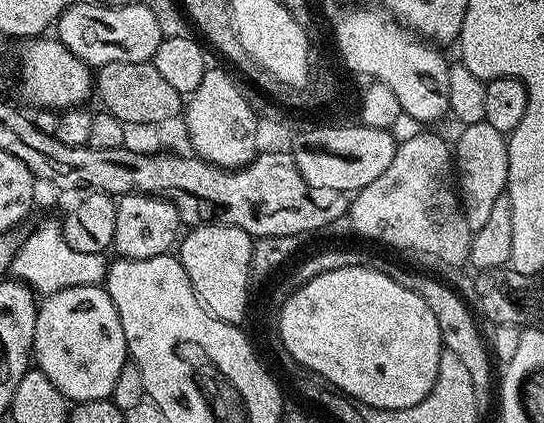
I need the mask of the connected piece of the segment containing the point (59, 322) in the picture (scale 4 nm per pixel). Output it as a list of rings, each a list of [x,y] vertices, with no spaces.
[[[76,285],[48,294],[37,311],[31,357],[36,368],[41,369],[43,375],[55,383],[55,387],[59,387],[66,401],[76,403],[112,398],[115,379],[119,379],[119,371],[123,371],[127,364],[127,350],[123,323],[119,323],[119,311],[115,311],[115,303],[109,292],[101,285]]]

